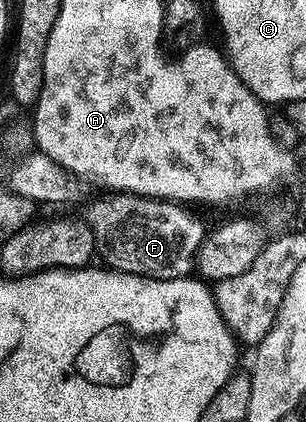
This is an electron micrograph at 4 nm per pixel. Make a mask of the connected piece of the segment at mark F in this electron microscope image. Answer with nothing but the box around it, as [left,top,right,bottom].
[84,192,208,278]

